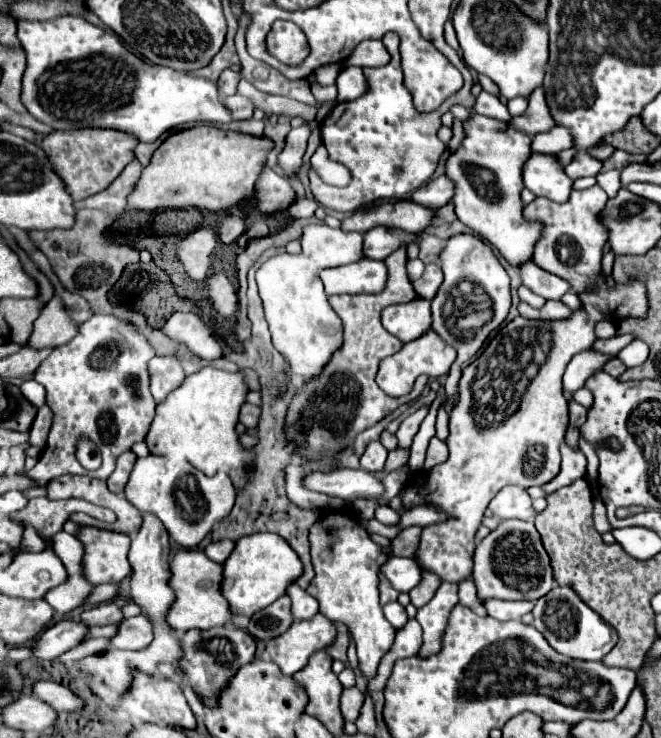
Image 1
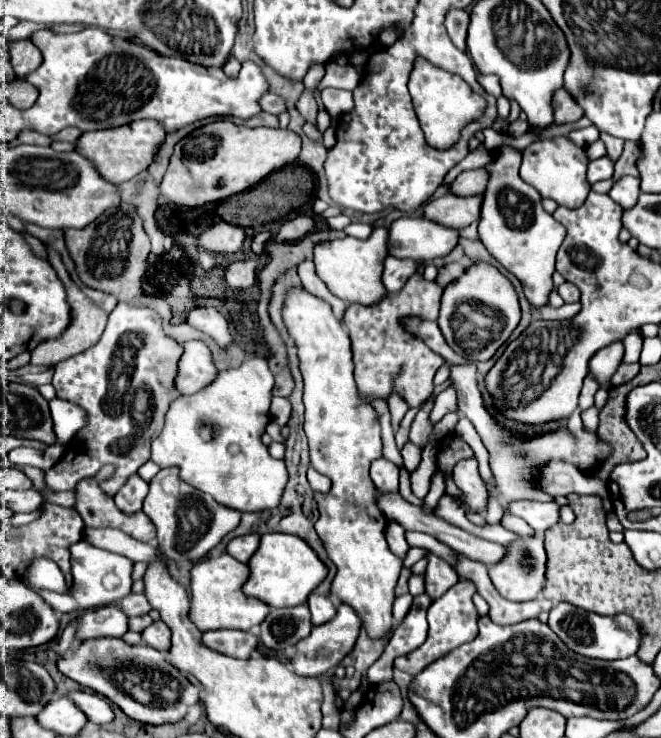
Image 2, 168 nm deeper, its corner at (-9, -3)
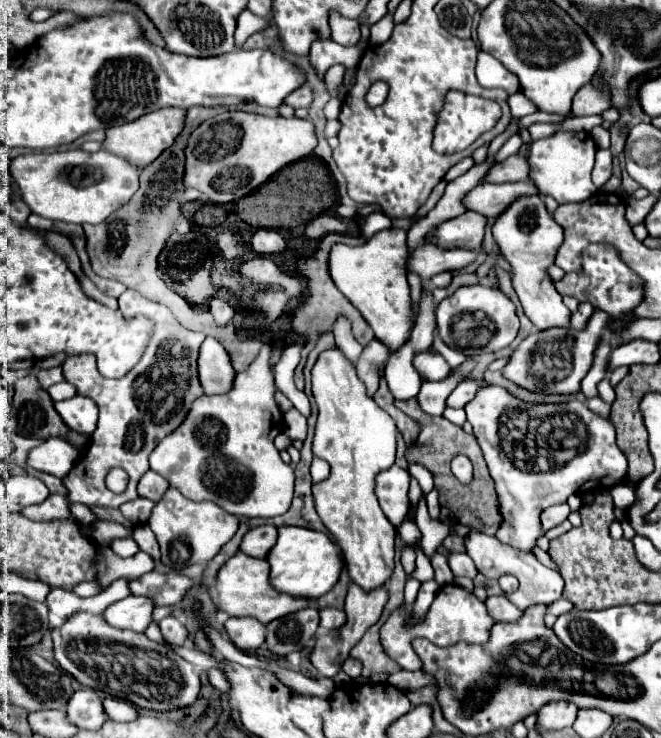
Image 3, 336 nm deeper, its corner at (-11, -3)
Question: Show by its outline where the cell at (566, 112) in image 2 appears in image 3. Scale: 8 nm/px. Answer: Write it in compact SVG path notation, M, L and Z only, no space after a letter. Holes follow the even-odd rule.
M587 83L585 87L581 87L575 93L571 113L575 117L587 117L587 115L599 115L609 107L611 105L607 99L607 91L595 91L595 87L591 87L591 83Z

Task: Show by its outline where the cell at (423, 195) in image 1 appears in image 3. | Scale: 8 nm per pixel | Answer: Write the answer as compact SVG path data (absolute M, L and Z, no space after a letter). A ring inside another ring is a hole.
M511 155L505 161L495 163L481 181L487 183L507 183L507 181L527 181L529 179L529 165L525 157Z

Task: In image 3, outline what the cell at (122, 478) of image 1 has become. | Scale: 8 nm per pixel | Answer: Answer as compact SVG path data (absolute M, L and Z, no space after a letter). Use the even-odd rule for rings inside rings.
M137 497L135 501L127 501L123 503L119 509L123 513L125 519L129 519L133 525L141 525L147 521L147 515L151 513L151 507L155 503L149 501L149 499L143 499L143 497Z

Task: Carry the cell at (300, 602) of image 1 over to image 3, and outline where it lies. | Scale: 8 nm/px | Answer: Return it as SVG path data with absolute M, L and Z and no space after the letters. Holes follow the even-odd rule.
M323 607L319 609L319 625L325 627L325 629L337 629L345 623L345 613L341 609L335 609L335 607Z

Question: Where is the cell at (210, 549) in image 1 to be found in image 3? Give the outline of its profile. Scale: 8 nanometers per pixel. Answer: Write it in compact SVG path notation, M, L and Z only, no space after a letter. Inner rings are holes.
M259 525L255 529L251 529L243 541L241 541L241 551L251 555L251 557L257 557L257 559L265 559L267 557L267 551L275 545L275 535L277 535L277 529L273 525Z

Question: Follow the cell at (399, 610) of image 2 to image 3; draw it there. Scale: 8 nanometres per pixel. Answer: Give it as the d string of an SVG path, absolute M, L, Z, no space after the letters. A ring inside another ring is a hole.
M413 577L407 579L407 585L405 585L405 607L413 605L413 601L417 597L417 591L419 591L419 585L421 583L417 579L413 579Z

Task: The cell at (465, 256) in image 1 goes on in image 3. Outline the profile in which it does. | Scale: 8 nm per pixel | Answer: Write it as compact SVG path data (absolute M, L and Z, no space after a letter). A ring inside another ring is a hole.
M477 283L477 285L465 285L461 289L457 289L451 297L443 299L437 309L435 309L435 317L437 317L437 329L439 329L439 337L451 345L451 319L459 313L459 311L485 311L485 315L497 325L497 331L493 335L493 339L485 345L485 353L495 353L503 347L507 347L515 337L517 337L517 331L519 331L519 317L515 313L515 305L513 301L501 293L499 289L493 289L491 285L487 283Z

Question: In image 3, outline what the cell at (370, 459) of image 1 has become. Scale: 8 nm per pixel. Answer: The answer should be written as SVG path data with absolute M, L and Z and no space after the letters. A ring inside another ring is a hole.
M393 465L375 477L375 495L387 519L399 527L409 509L409 471Z

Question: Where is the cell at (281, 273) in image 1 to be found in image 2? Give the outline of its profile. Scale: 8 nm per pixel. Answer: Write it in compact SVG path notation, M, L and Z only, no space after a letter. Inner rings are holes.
M293 289L287 293L283 319L299 349L299 367L305 381L305 433L309 439L311 465L333 483L327 493L315 493L319 507L315 529L331 561L337 565L331 595L341 603L351 605L357 615L361 615L369 637L377 639L391 635L393 589L403 561L391 553L385 541L387 517L375 505L375 487L369 477L371 461L383 457L377 413L361 399L361 393L355 387L351 339L343 323L331 313L329 303L305 289Z

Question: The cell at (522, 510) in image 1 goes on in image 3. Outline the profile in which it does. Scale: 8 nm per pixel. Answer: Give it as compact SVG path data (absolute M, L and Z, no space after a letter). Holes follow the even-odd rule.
M567 503L551 505L549 509L545 509L545 511L541 513L541 527L543 527L543 531L549 531L549 529L553 529L555 525L563 523L563 521L569 517L569 513L571 513L571 509L569 509Z

